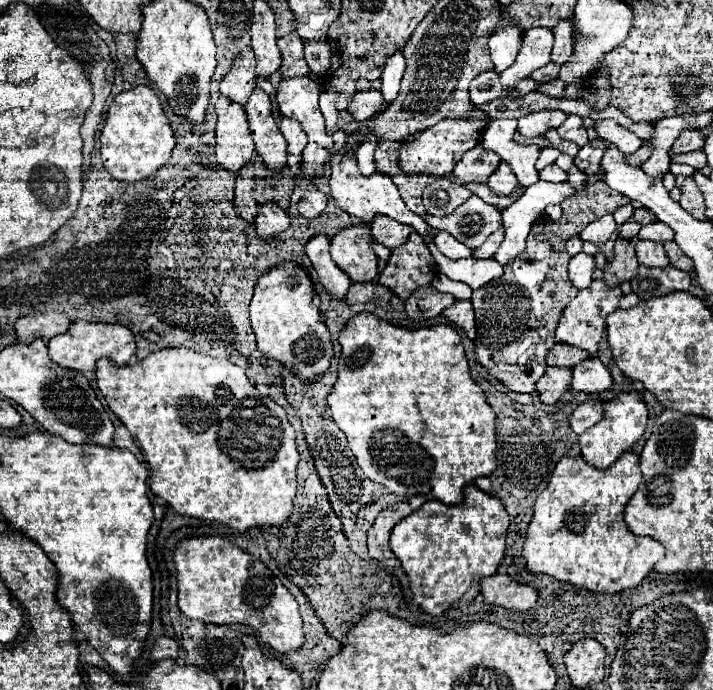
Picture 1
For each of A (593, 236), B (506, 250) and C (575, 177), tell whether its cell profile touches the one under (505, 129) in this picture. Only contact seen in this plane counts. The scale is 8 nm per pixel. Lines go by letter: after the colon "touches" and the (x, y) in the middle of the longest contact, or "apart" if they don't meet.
A: apart
B: touches (531, 184)
C: apart

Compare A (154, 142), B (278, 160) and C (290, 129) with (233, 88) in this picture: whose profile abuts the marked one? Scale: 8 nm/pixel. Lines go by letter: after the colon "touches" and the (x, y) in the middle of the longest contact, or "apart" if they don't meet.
A: apart
B: touches (248, 95)
C: apart

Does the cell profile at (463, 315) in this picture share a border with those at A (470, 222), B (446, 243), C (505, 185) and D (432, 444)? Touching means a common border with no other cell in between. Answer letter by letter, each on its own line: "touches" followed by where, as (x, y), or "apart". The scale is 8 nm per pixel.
A: apart
B: apart
C: apart
D: touches (452, 325)

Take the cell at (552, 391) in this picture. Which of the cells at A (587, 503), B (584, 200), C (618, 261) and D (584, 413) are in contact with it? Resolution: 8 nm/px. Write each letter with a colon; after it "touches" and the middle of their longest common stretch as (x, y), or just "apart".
A: apart
B: touches (539, 378)
C: apart
D: apart

